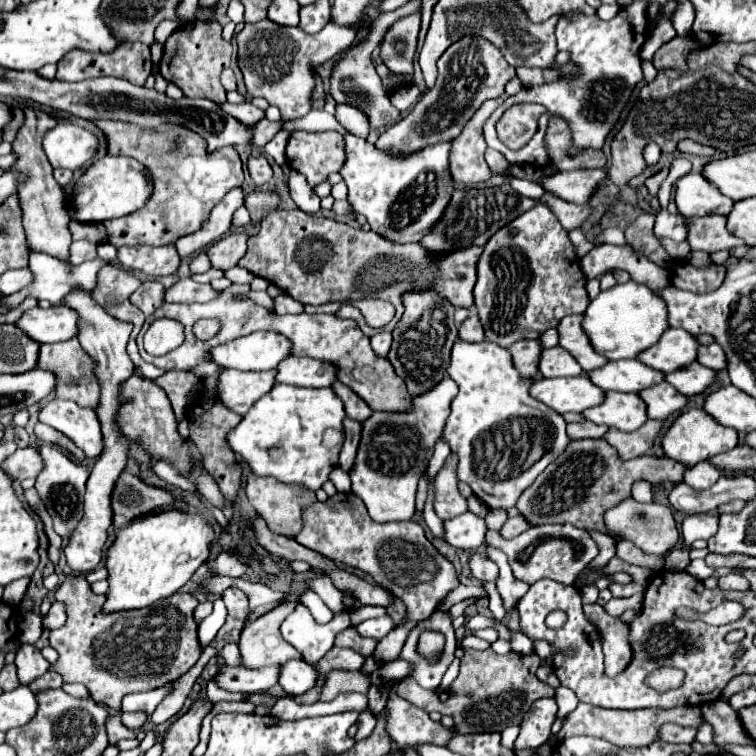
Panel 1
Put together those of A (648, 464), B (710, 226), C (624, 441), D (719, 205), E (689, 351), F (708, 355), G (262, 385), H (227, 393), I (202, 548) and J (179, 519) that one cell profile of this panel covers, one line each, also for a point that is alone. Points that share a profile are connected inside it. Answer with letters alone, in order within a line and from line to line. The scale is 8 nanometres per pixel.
A
B
C
D
E
F
G H
I J

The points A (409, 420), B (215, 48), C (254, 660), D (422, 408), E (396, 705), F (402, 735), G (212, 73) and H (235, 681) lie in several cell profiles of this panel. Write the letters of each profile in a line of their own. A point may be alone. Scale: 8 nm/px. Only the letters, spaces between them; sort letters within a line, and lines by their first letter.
A D
B G
C
E F
H

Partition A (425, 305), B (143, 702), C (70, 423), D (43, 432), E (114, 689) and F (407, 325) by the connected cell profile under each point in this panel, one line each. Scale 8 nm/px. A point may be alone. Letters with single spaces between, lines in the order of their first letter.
A F
B
C
D
E

